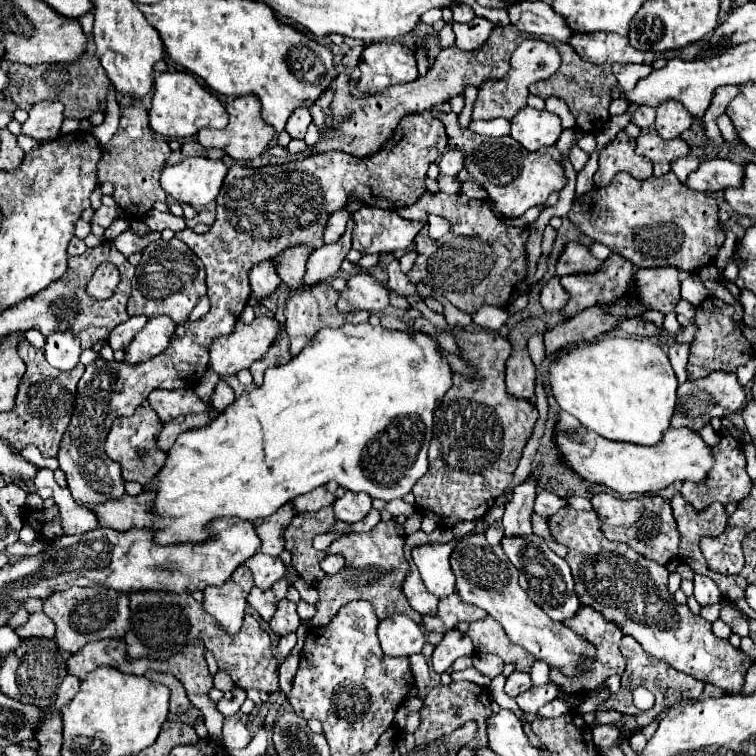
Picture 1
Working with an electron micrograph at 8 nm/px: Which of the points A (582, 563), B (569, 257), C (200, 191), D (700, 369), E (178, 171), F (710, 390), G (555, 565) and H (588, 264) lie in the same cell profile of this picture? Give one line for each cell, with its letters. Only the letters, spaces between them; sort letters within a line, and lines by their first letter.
A
B H
C E
D
F
G

